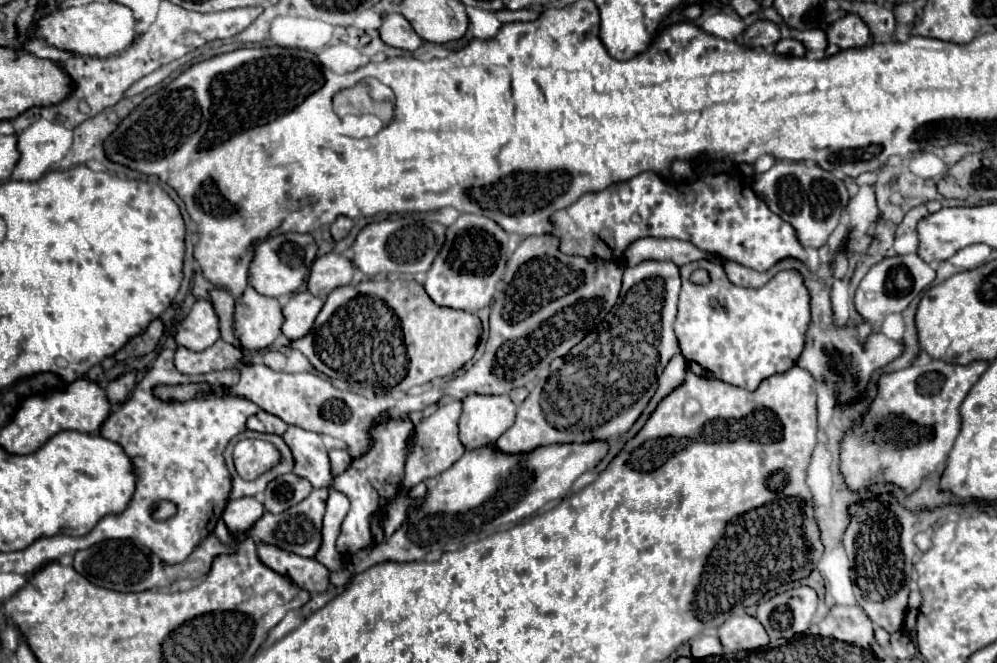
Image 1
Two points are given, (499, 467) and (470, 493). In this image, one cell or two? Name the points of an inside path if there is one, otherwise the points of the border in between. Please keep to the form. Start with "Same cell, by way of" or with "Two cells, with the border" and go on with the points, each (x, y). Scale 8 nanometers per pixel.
Same cell, by way of (483, 482)

